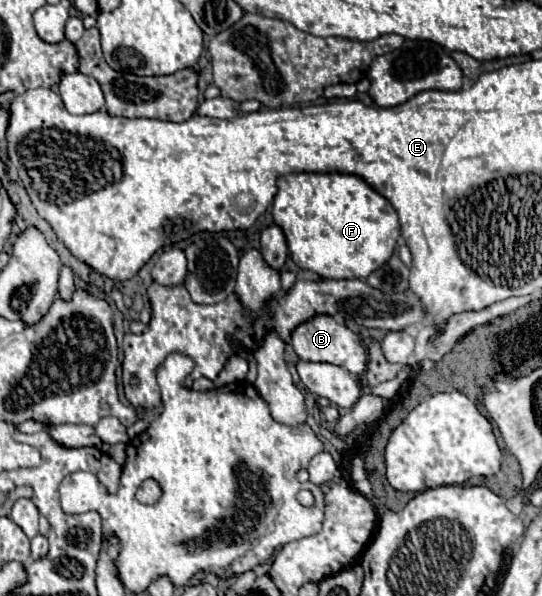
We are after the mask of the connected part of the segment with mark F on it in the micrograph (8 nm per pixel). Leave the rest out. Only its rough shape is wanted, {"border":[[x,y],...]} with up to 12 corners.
{"border":[[280,177],[272,219],[300,269],[366,279],[398,215],[364,179]]}

